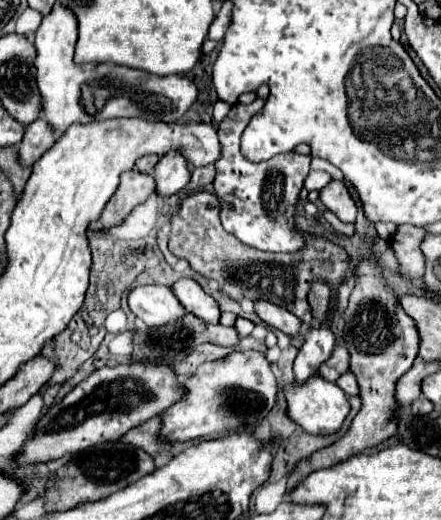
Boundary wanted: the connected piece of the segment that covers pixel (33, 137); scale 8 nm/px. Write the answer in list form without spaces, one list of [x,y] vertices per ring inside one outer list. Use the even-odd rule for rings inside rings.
[[[45,119],[33,121],[27,127],[25,137],[21,141],[21,147],[19,147],[21,165],[33,165],[49,147],[53,147],[55,139],[57,139],[57,135],[55,135],[53,127],[49,127],[49,123]]]

